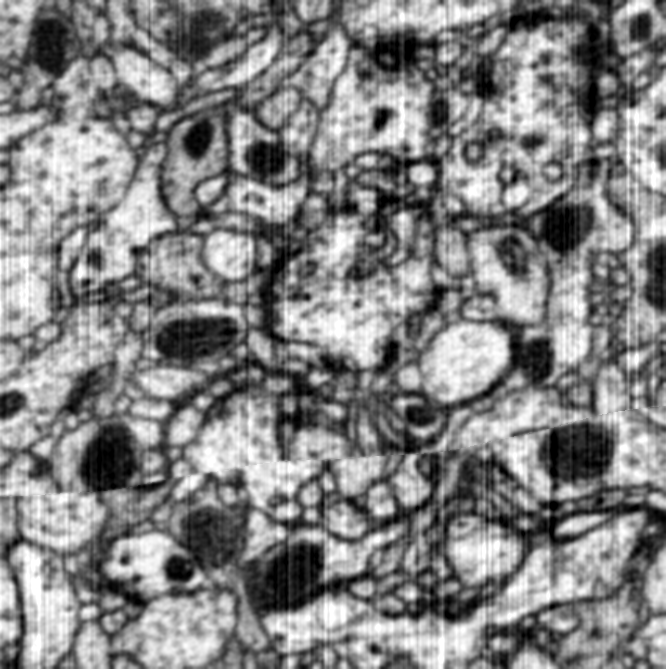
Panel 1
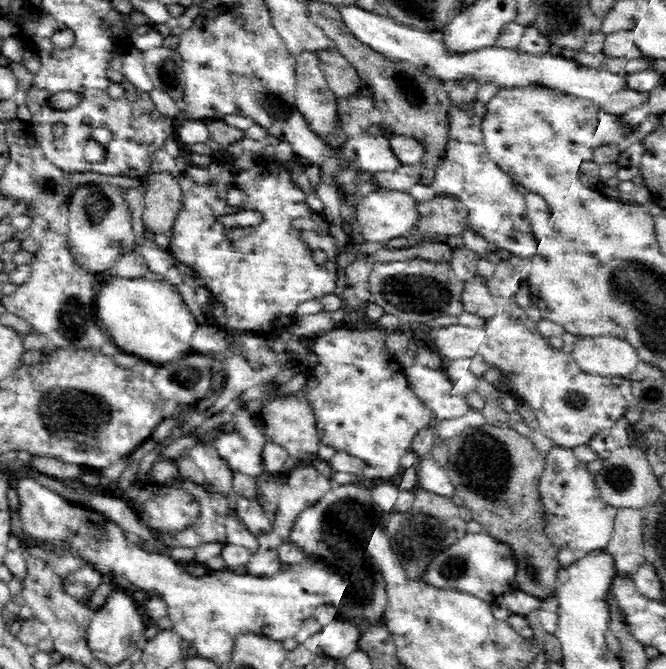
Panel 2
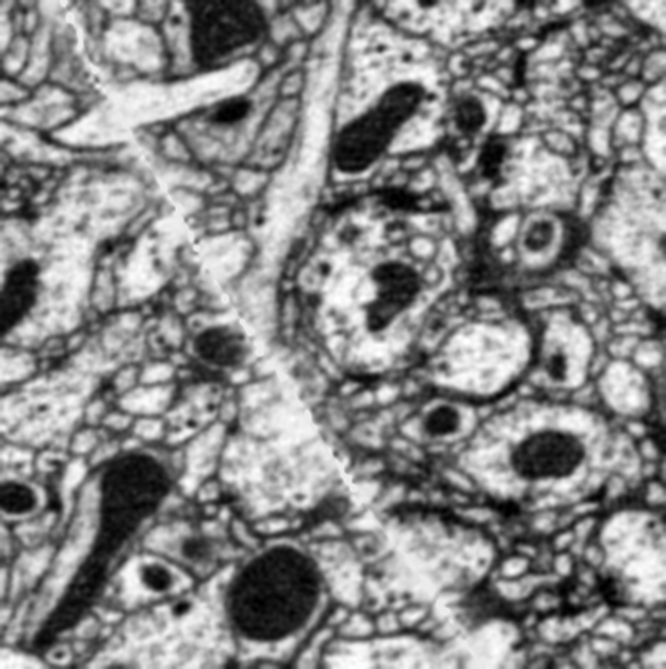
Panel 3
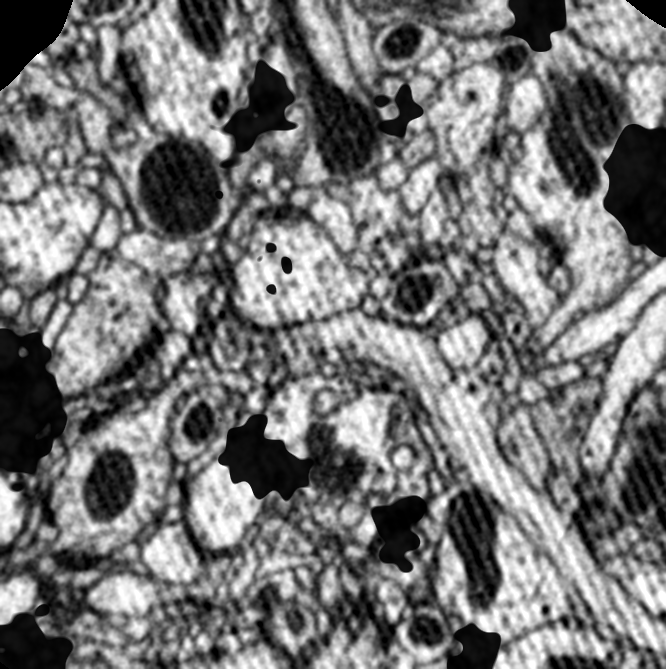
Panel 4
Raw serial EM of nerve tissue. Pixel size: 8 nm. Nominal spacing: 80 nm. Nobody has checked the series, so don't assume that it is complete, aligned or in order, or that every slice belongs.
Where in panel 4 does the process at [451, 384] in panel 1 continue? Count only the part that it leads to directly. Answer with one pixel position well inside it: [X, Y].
[222, 499]

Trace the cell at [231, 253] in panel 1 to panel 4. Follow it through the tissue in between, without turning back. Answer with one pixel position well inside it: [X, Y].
[462, 345]

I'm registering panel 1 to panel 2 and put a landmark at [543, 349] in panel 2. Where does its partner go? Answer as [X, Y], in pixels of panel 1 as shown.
[47, 351]

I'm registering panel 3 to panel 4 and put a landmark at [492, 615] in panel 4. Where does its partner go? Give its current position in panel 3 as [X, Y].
[423, 72]

